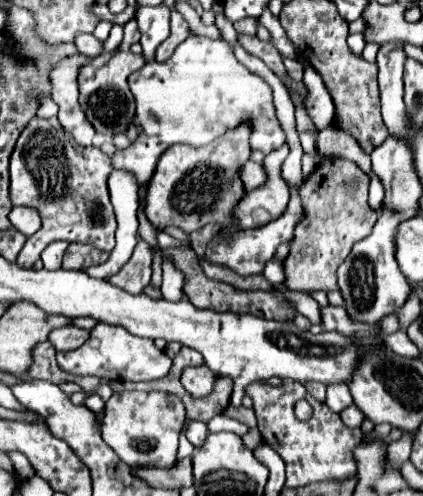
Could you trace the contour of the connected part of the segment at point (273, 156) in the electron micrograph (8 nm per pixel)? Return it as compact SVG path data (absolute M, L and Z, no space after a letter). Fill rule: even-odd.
M288 146L272 150L264 156L266 182L252 192L246 192L232 210L232 218L240 228L256 228L276 220L288 204L288 186L282 178L282 162L288 156Z

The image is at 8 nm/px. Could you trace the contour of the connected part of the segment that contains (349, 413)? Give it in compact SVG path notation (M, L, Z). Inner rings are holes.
M348 406L348 408L344 408L344 410L340 412L340 418L342 418L342 422L344 422L346 426L350 426L350 428L360 426L362 420L364 420L364 416L360 416L360 410L358 410L356 406Z

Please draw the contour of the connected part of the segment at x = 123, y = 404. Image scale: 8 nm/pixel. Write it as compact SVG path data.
M114 392L106 402L102 438L122 462L138 468L172 468L178 454L178 434L184 424L184 404L170 392Z

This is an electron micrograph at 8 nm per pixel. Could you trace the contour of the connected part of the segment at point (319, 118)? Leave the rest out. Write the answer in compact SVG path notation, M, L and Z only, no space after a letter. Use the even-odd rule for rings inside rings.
M304 68L304 80L306 84L306 110L319 131L332 124L334 118L334 104L322 82L322 76L312 68Z

